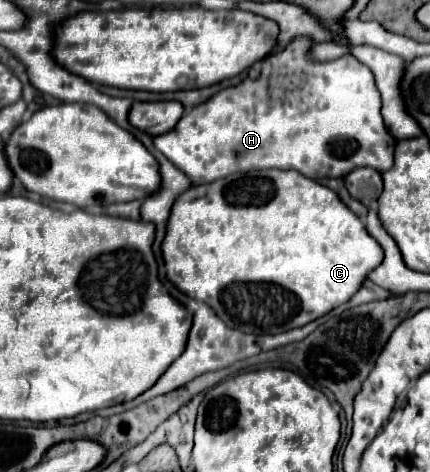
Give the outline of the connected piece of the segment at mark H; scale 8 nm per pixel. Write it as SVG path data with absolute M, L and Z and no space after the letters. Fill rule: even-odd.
M298 36L294 40L290 40L290 44L276 52L276 54L270 54L262 60L262 72L256 80L242 80L240 84L236 86L228 86L228 88L222 88L222 92L216 92L214 96L210 96L210 100L194 106L188 114L184 114L180 118L180 122L176 124L174 130L166 132L166 134L160 134L154 138L154 146L176 166L180 168L192 184L210 184L214 180L220 180L222 176L228 176L228 174L234 174L234 172L250 172L250 170L262 170L262 168L278 168L278 170L298 170L302 172L304 176L308 178L344 178L348 176L354 168L360 168L360 166L368 166L368 168L374 168L378 172L386 172L392 164L394 164L394 144L396 140L390 136L390 132L386 130L384 126L384 120L382 120L382 114L380 114L380 108L382 108L382 100L380 100L380 92L374 84L374 74L370 72L370 68L366 68L364 64L360 64L354 56L342 56L342 58L336 58L336 60L328 60L328 62L318 62L318 60L312 60L308 54L312 50L312 40L308 36Z

